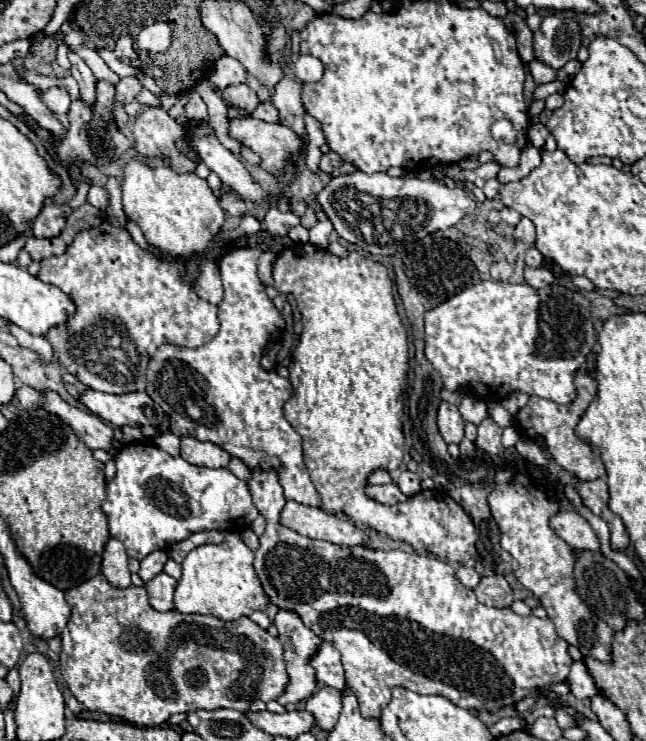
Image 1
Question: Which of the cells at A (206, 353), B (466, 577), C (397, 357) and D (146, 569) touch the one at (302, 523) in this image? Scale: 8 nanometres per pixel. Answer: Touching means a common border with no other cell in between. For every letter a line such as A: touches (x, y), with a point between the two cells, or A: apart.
A: touches (303, 504)
B: apart
C: touches (357, 524)
D: apart

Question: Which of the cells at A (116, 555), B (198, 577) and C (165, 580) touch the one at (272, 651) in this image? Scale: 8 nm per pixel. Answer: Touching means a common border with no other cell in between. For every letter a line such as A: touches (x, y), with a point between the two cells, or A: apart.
A: touches (113, 584)
B: touches (210, 615)
C: touches (151, 604)

